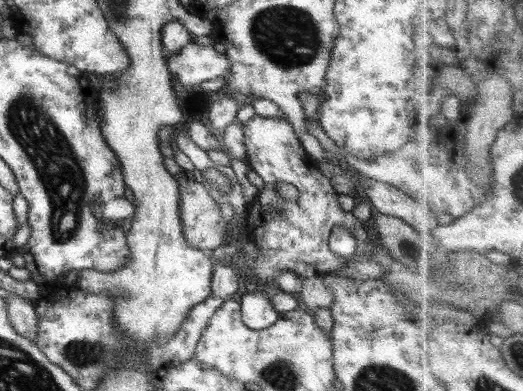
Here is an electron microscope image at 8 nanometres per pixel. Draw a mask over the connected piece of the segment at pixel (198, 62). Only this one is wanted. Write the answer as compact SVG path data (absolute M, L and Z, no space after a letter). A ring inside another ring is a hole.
M195 41L182 48L176 56L165 53L165 59L171 77L187 89L197 89L205 81L226 81L231 75L231 62L225 53L218 53L214 46L197 45Z

